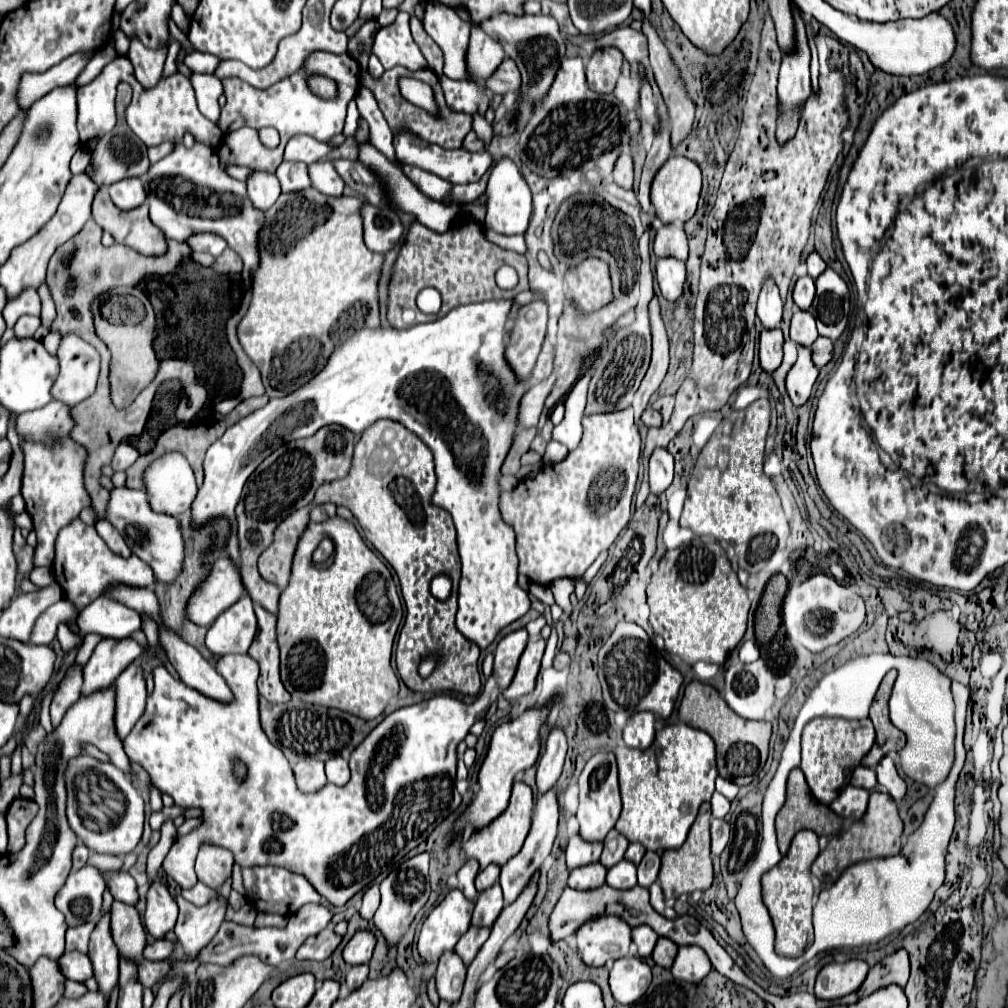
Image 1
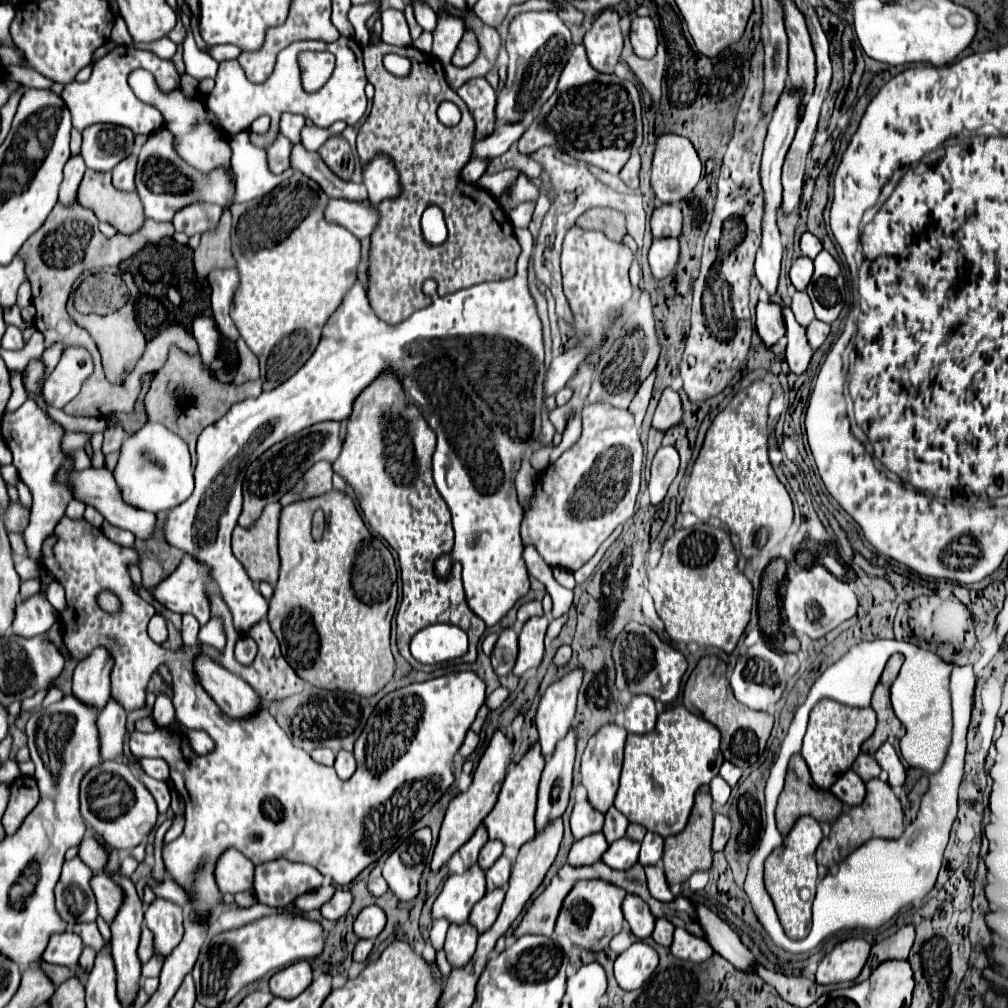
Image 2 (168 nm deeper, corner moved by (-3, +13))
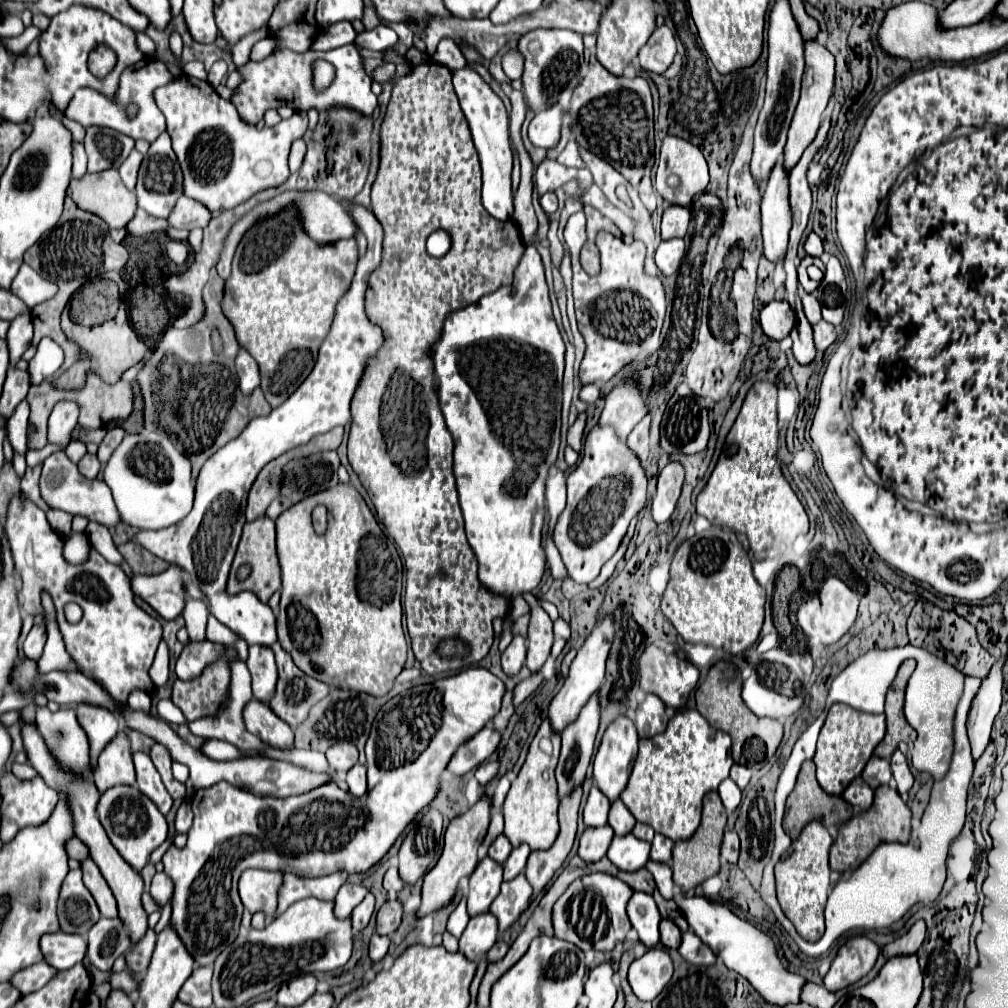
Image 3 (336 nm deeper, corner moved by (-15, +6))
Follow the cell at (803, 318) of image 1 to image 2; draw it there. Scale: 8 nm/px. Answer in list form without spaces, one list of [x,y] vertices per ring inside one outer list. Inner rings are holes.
[[[794,292],[794,296],[792,296],[792,312],[794,312],[798,324],[804,326],[804,328],[814,320],[812,302],[810,302],[806,292]]]

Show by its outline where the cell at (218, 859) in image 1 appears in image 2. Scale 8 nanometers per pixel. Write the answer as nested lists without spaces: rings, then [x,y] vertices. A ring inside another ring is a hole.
[[[228,848],[226,852],[222,852],[220,860],[216,860],[214,876],[222,894],[252,890],[254,864],[246,856],[242,856],[238,850]]]

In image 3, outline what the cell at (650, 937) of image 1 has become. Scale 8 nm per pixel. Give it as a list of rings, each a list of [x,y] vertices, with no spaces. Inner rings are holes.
[[[634,891],[632,899],[628,901],[628,917],[630,917],[632,927],[638,931],[640,941],[646,947],[656,947],[660,941],[658,923],[662,921],[662,917],[658,913],[658,907],[656,907],[652,895]]]

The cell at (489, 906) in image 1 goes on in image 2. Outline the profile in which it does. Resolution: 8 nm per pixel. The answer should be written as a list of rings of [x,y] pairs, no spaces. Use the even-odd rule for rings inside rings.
[[[502,856],[488,872],[486,872],[486,892],[492,888],[506,888],[510,880],[510,860]]]

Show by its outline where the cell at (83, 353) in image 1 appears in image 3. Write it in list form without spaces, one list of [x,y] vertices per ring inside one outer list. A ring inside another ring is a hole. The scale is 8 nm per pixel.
[[[72,401],[56,403],[48,419],[48,443],[64,449],[70,443],[70,435],[76,423],[78,423],[78,405]]]

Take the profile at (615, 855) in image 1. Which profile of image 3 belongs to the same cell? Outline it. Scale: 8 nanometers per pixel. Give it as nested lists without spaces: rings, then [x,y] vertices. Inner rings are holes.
[[[616,799],[612,805],[610,805],[610,813],[608,813],[608,825],[614,829],[616,835],[626,835],[632,831],[636,819],[634,815],[626,809],[626,805]]]

